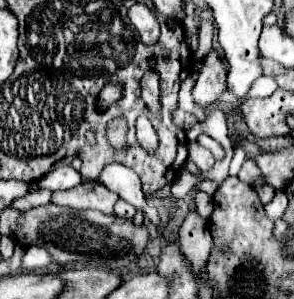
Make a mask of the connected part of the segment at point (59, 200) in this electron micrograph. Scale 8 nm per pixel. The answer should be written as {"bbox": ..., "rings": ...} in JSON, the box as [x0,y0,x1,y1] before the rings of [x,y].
{"bbox":[51,182,119,216],"rings":[[[83,182],[71,190],[55,192],[51,196],[53,204],[69,206],[75,210],[99,210],[107,216],[113,216],[113,206],[117,200],[119,196],[107,190],[101,182]]]}

